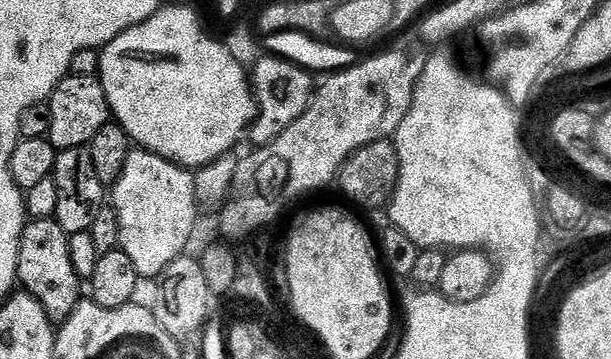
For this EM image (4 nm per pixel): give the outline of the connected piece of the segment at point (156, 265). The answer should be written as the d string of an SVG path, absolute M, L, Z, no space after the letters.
M135 147L129 159L125 159L125 171L115 180L113 192L119 224L118 248L129 255L140 279L162 277L173 259L188 252L187 244L195 233L195 220L201 217L195 197L195 173L161 155Z

